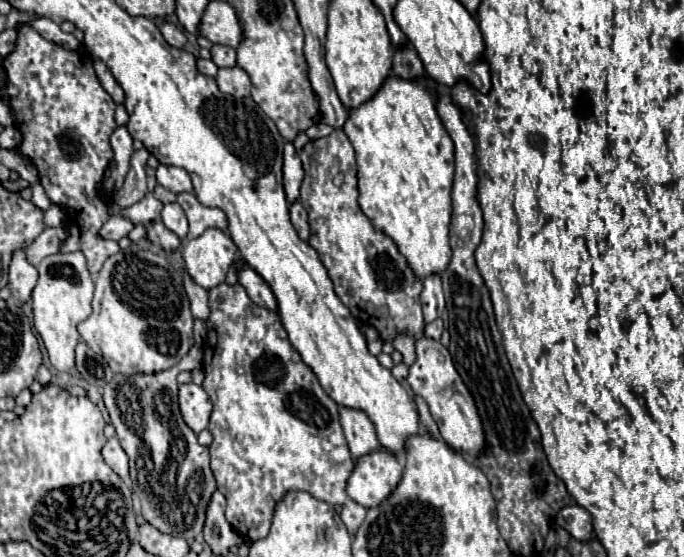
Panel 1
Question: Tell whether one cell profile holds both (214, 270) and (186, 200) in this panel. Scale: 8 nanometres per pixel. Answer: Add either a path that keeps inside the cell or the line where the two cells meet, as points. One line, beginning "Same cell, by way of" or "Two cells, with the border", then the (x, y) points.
Two cells, with the border (188, 239), (194, 239), (199, 237), (199, 235), (202, 235), (208, 228), (221, 228), (222, 230), (226, 230)

